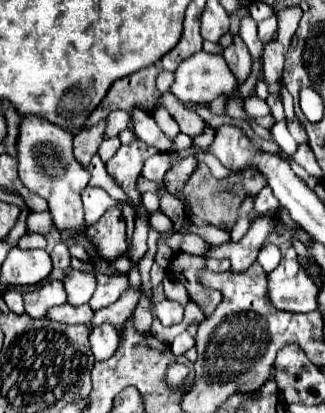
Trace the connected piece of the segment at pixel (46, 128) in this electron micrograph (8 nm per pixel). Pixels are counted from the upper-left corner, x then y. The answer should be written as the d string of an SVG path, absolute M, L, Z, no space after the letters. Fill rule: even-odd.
M24 116L22 124L20 124L20 136L18 136L18 170L20 170L20 180L22 184L36 192L38 196L46 198L50 204L50 212L54 218L54 224L58 230L70 230L74 228L76 234L72 234L72 242L82 246L86 252L90 250L90 242L86 242L86 226L84 226L84 208L82 208L82 200L80 200L80 192L86 188L90 174L86 168L82 168L74 156L72 156L72 136L70 132L50 124L50 122L42 122L38 120L38 116Z

